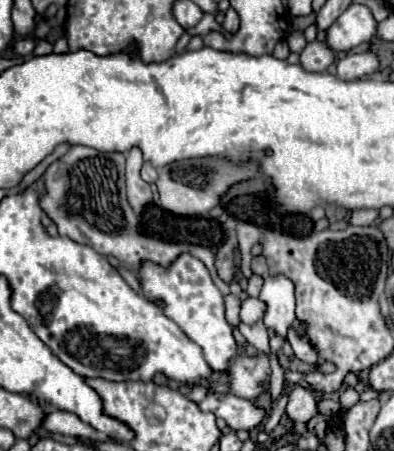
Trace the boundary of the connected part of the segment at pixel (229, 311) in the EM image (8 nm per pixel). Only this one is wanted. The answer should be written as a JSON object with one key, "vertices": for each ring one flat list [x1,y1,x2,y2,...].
{"vertices":[[235,294,225,296,225,318,227,318,229,326,233,326,233,328,239,326,239,304,241,304,239,296,235,296]]}

